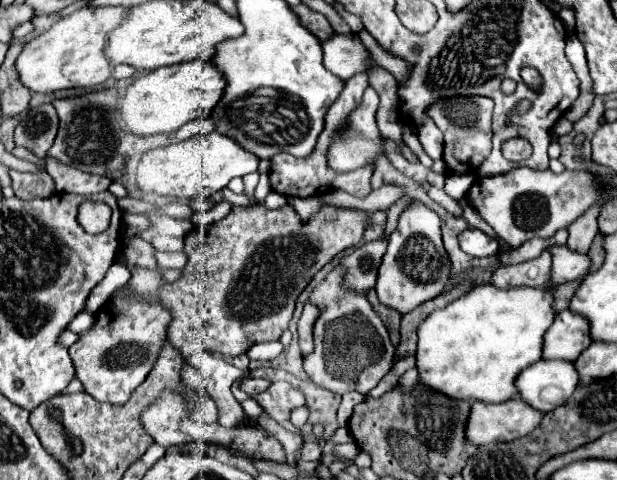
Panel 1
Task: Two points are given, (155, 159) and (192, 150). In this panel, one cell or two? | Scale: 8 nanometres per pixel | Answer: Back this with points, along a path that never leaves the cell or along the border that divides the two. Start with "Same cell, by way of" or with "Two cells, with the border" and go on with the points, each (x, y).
Same cell, by way of (172, 167)

